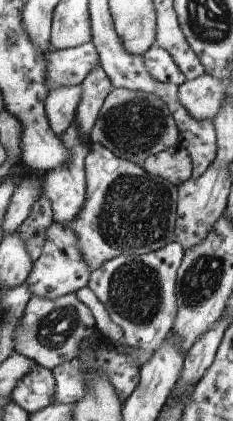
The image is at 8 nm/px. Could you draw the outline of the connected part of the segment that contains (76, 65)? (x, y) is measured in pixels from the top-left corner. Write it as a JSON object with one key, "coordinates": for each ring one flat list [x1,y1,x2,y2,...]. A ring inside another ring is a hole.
{"coordinates":[[92,41,67,50,50,51,46,54,46,61,50,93,58,88,81,85,101,59]]}

